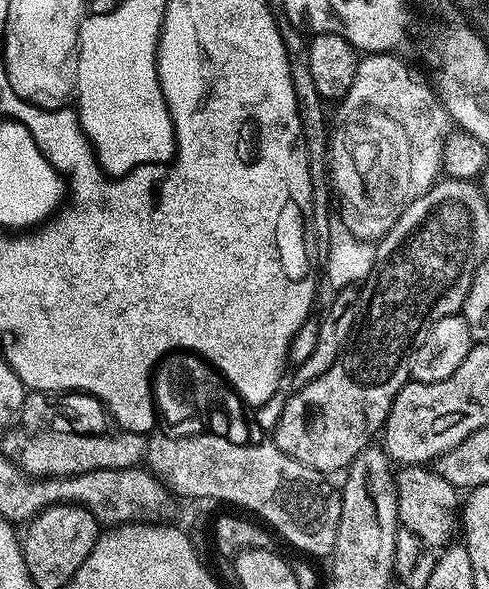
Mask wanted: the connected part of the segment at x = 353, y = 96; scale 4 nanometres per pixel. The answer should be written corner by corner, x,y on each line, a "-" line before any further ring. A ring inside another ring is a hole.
371,52
358,59
353,84
347,95
336,105
339,107
335,110
335,119
332,117
329,122
329,182
331,186
335,185
335,190
339,193
339,214
343,217
340,218
341,224
356,240
370,243
384,238
389,232
389,228
393,228
393,224
397,224
401,212
405,212
405,208
409,208
409,204
413,204
413,200
420,198
425,191
435,185
443,169
443,150
449,137
447,107
443,105
436,87
434,90
433,87
418,82
411,75
410,68
401,59
394,58
393,55
394,53
391,52

